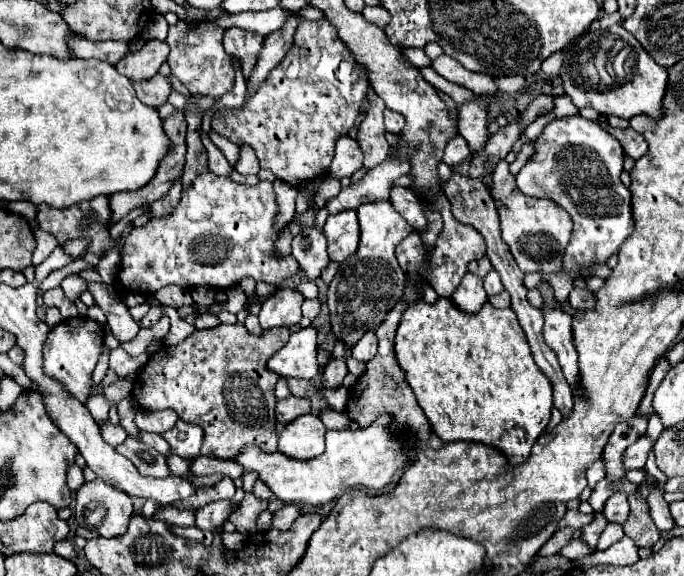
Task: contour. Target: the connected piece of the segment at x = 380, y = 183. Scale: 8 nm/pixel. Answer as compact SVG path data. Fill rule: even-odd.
M388 158L386 162L378 164L372 168L364 178L358 182L342 188L342 192L326 202L328 214L338 214L342 210L356 210L358 204L374 202L374 200L384 200L390 196L392 182L408 174L410 164L406 158Z

